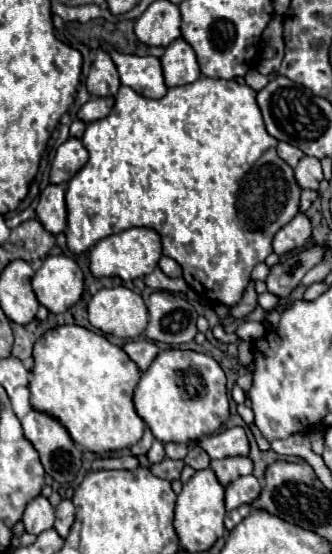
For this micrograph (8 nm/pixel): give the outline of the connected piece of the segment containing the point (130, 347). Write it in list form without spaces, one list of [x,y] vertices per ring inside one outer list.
[[[128,341],[124,345],[124,351],[130,355],[130,359],[140,367],[140,371],[146,371],[154,357],[160,353],[158,345],[152,341]]]

